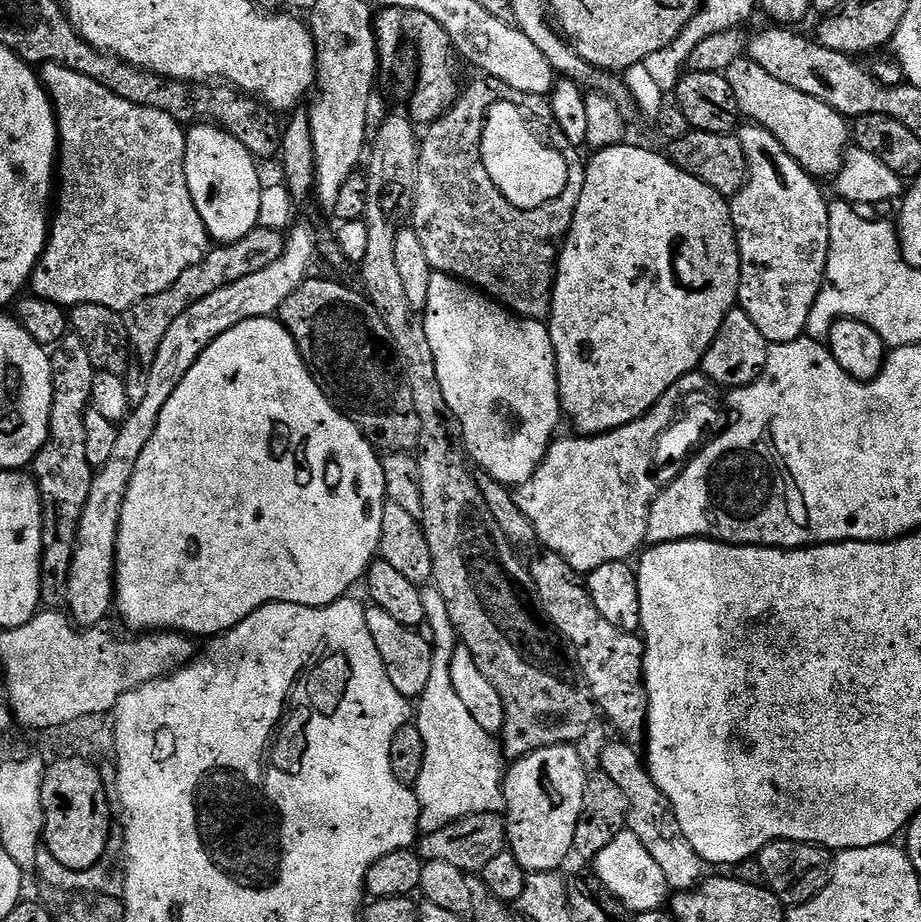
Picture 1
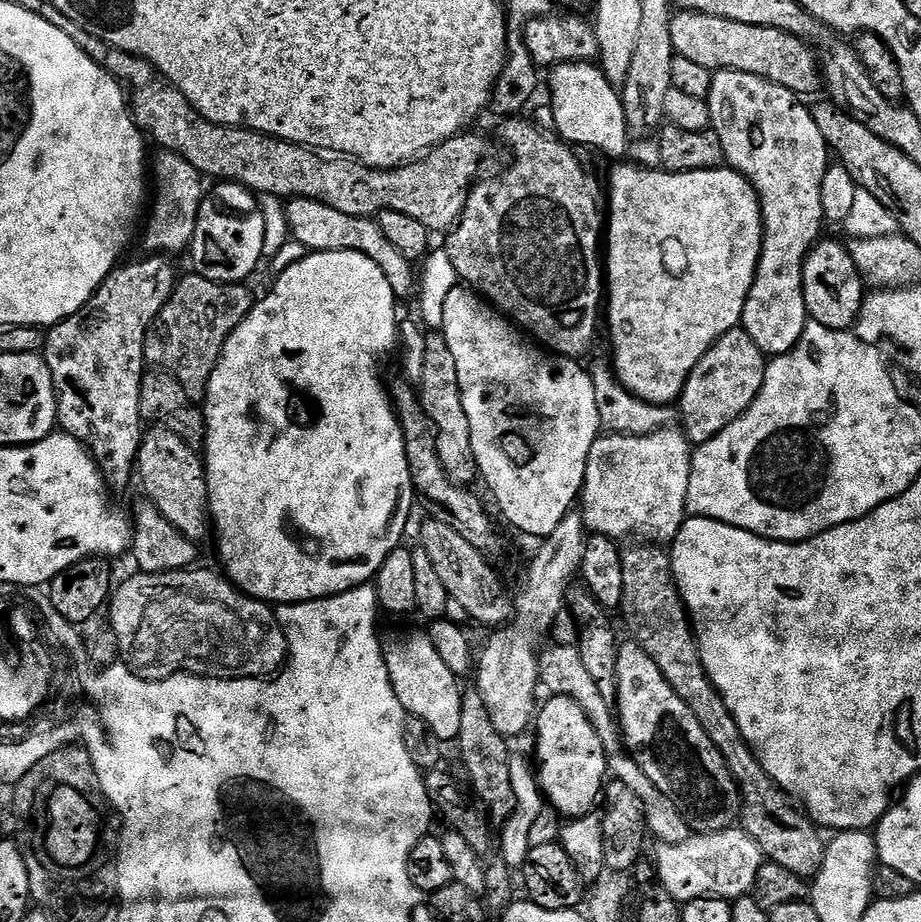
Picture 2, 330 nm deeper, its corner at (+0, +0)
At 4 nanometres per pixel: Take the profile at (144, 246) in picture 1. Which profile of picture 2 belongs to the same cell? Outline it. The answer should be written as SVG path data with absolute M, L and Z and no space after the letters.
M157 151L156 161L151 161L150 176L156 179L156 197L151 197L152 213L148 216L148 225L144 228L144 244L152 254L173 254L189 247L194 238L194 230L198 222L200 203L206 195L205 181L200 171L186 158L173 152Z

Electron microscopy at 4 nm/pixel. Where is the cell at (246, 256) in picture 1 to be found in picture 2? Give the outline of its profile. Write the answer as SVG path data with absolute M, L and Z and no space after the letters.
M199 274L181 275L166 306L148 329L144 358L149 365L176 377L193 402L203 401L210 376L230 334L250 314L254 295L247 283L219 284Z

